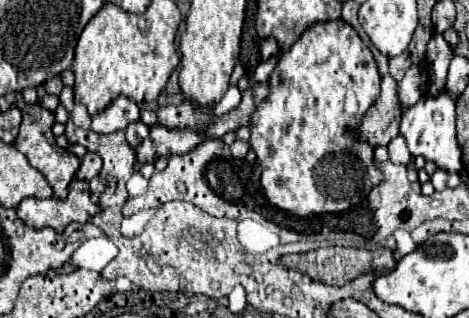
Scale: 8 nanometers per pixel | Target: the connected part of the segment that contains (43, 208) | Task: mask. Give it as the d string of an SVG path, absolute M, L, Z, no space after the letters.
M74 178L68 188L68 198L24 198L16 208L18 216L32 228L50 226L56 232L64 232L70 222L88 222L94 214L100 212L100 206L90 198L90 186L84 180Z

